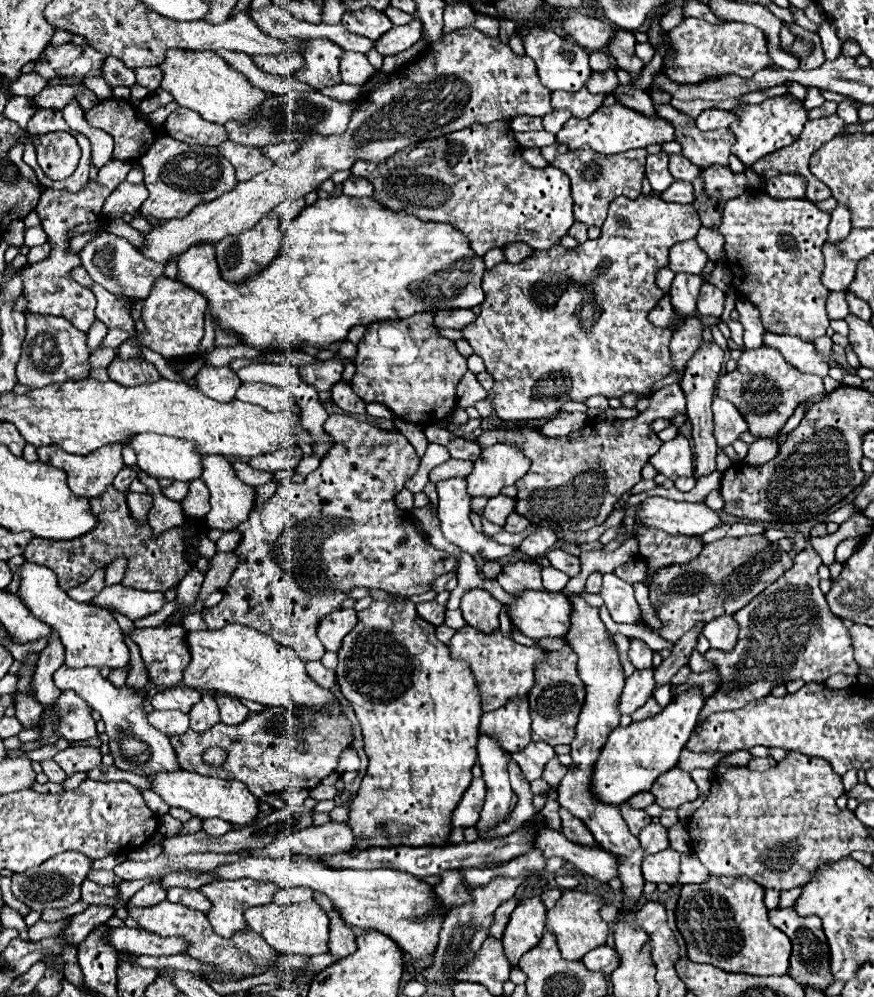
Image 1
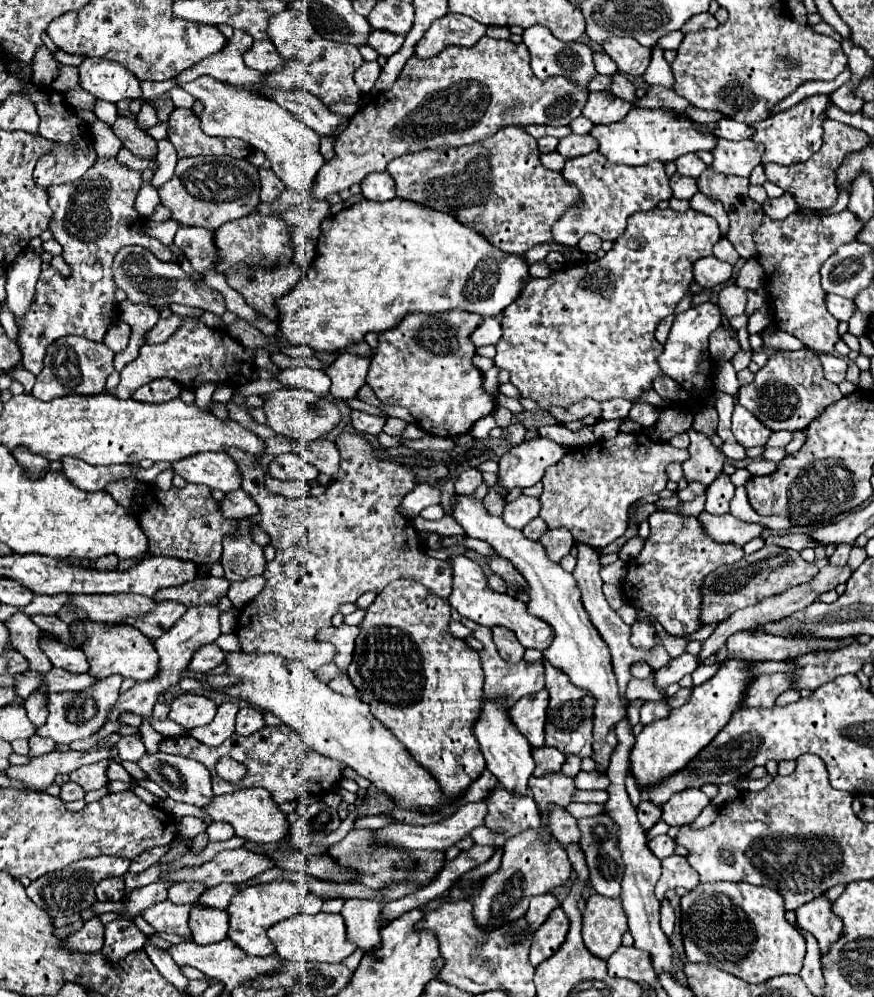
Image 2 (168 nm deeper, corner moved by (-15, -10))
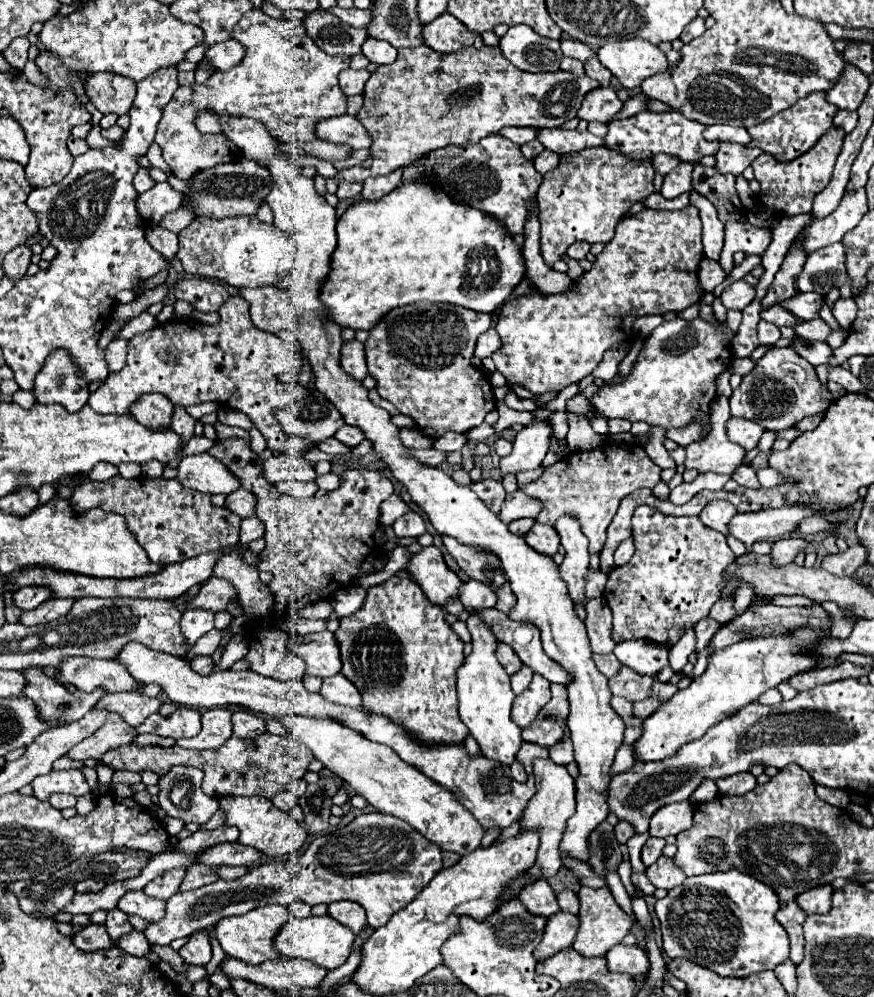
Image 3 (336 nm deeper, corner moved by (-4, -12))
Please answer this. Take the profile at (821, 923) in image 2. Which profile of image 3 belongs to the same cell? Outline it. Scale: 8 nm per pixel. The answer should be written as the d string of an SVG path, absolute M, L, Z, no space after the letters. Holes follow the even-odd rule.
M815 887L797 895L797 905L805 915L825 915L831 909L831 887Z

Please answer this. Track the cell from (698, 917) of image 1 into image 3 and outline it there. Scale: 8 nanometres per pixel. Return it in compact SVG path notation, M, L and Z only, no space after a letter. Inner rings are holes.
M727 871L687 877L681 887L671 889L667 897L657 901L655 911L661 921L663 949L671 959L689 959L721 977L747 977L759 971L773 971L779 963L789 959L789 937L775 919L779 907L779 899L771 887L739 871Z

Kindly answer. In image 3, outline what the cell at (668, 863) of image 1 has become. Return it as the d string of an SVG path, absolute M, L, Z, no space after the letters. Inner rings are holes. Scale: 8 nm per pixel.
M661 855L657 859L657 863L653 863L651 867L647 867L647 879L651 885L661 887L661 889L673 889L683 885L685 881L685 873L673 863L673 859Z

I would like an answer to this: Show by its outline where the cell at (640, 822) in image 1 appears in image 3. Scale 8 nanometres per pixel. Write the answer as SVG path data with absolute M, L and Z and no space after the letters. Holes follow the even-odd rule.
M649 837L649 839L647 839L647 843L645 843L645 847L643 847L643 851L641 851L641 859L643 859L643 863L645 863L647 867L649 867L649 865L653 865L653 863L661 857L663 847L665 847L665 839Z

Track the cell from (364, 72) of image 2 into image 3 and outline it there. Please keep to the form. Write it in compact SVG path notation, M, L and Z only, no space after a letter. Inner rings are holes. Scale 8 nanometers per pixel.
M345 69L339 75L339 85L345 95L359 95L359 93L363 93L363 87L365 87L369 75L371 73L367 69L359 69L359 71Z

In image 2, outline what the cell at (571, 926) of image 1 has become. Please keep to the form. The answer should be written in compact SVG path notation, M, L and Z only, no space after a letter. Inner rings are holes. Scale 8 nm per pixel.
M594 893L582 915L582 937L588 951L600 959L608 959L622 945L626 931L628 923L622 901Z

